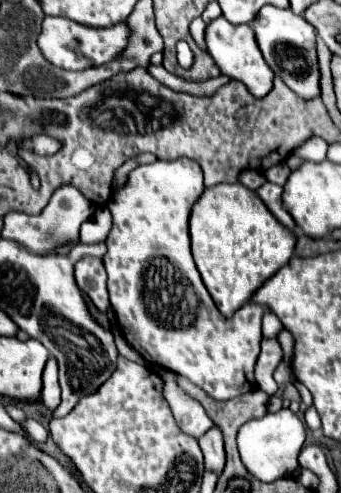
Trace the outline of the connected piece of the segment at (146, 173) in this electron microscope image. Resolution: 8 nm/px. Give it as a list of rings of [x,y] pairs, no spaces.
[[[191,159],[155,161],[151,165],[139,165],[137,169],[133,169],[125,187],[115,191],[107,201],[107,207],[113,215],[113,229],[105,241],[107,253],[103,257],[103,265],[109,277],[109,299],[123,337],[145,357],[147,363],[187,377],[209,397],[227,401],[257,389],[253,369],[263,339],[261,319],[267,309],[251,301],[243,309],[239,309],[235,317],[227,319],[219,313],[209,291],[205,289],[193,261],[189,239],[191,207],[201,197],[203,189],[201,167]]]

